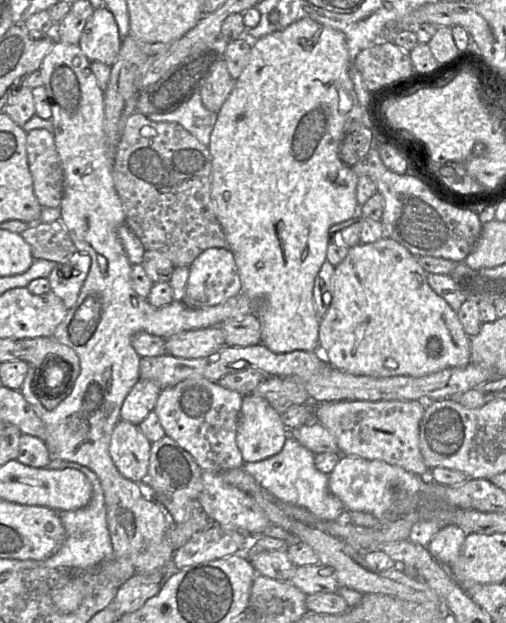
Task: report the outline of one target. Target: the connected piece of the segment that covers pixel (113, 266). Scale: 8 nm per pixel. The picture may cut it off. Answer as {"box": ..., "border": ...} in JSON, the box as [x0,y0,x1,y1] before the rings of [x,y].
{"box":[19,39,256,574],"border":[[[55,39],[52,49],[44,57],[40,67],[52,111],[51,120],[55,145],[64,173],[64,194],[60,206],[60,221],[67,229],[76,251],[90,257],[89,273],[78,299],[68,309],[67,315],[51,336],[54,340],[71,348],[76,353],[79,360],[79,375],[74,381],[69,395],[53,409],[47,409],[43,405],[43,397],[47,396],[48,399],[52,399],[60,393],[47,392],[49,386],[45,387],[43,384],[46,373],[43,375],[42,380],[40,377],[37,378],[35,367],[28,367],[19,391],[45,426],[46,439],[44,443],[51,460],[60,459],[74,462],[96,474],[104,495],[106,522],[113,557],[128,558],[134,566],[135,574],[152,574],[171,565],[175,549],[166,541],[166,534],[173,523],[162,506],[157,501],[149,498],[148,486],[122,476],[109,454],[111,433],[120,420],[122,403],[134,384],[139,380],[140,356],[133,349],[131,338],[137,332],[146,332],[166,339],[183,331],[220,326],[228,319],[249,314],[256,315],[256,303],[243,292],[240,292],[224,302],[210,307],[192,308],[181,301],[172,301],[166,306],[154,307],[132,288],[131,274],[133,265],[130,263],[118,237],[119,228],[126,225],[126,215],[114,185],[114,151],[108,143],[104,131],[104,91],[99,87],[90,63],[78,44],[66,44]]]}

